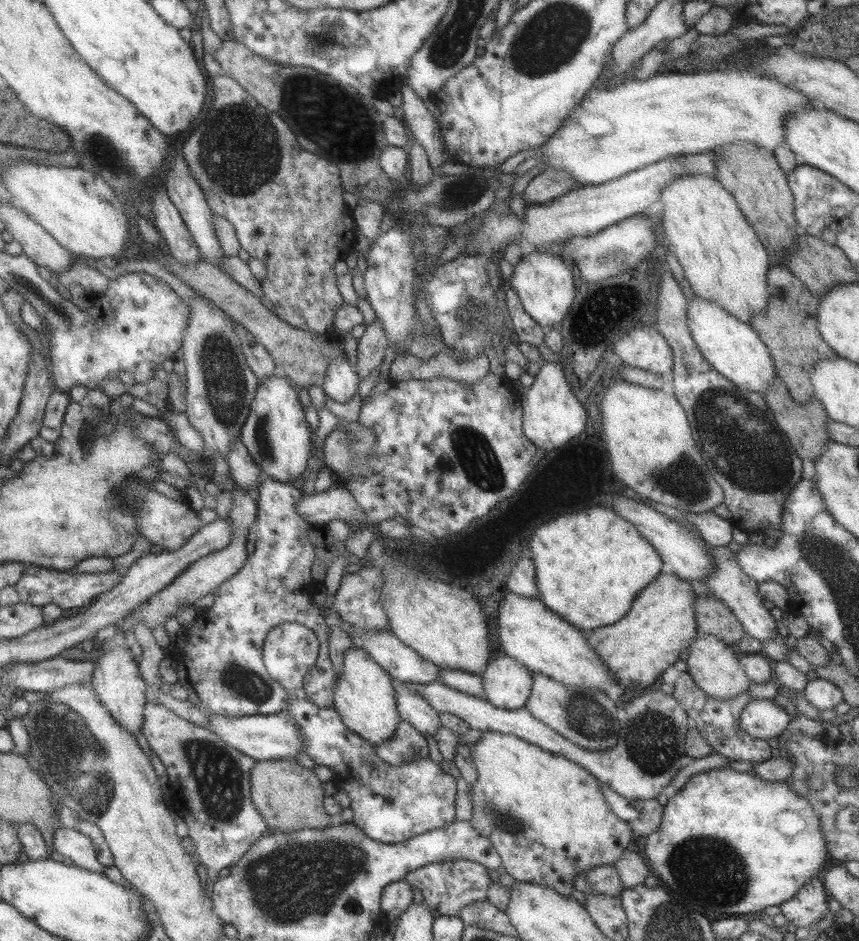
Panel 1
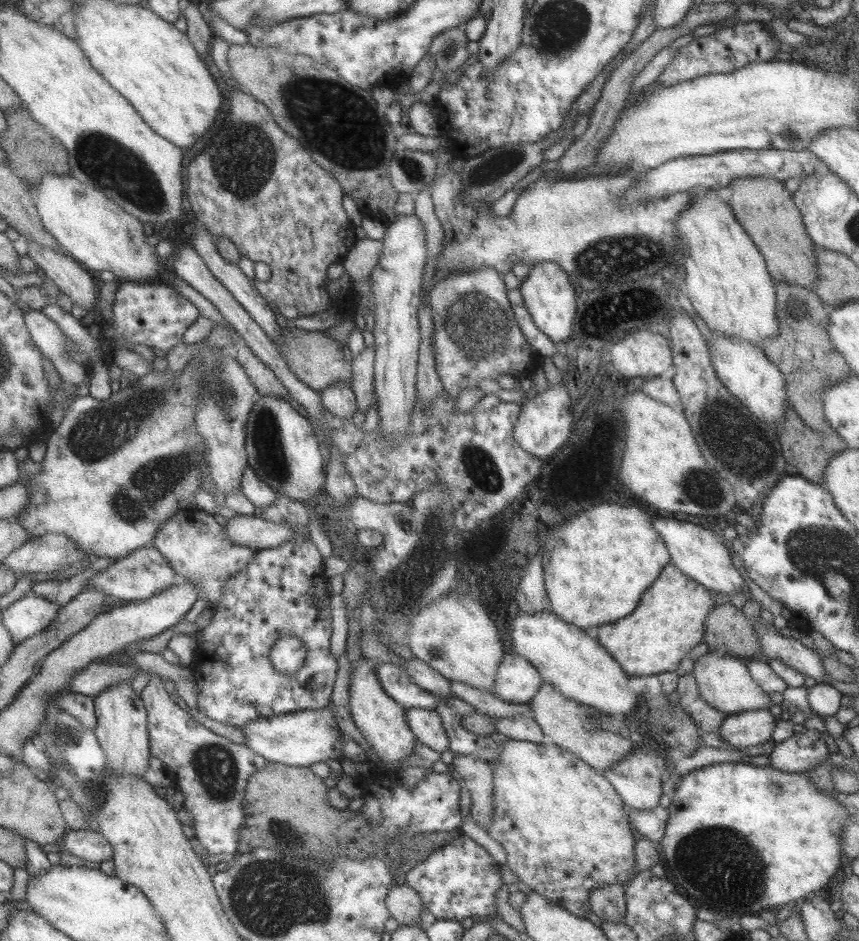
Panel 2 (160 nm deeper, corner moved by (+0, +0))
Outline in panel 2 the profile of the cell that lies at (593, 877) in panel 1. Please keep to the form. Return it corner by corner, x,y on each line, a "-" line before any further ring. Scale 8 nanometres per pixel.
624,884
600,886
589,895
590,910
605,922
624,922
626,898

